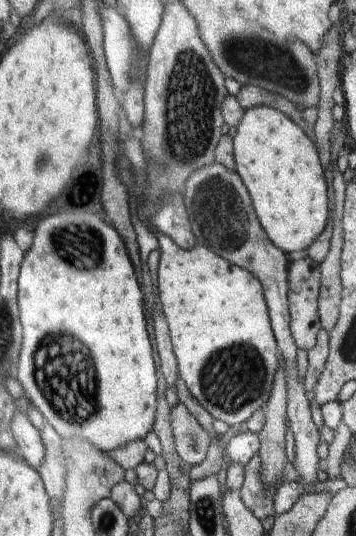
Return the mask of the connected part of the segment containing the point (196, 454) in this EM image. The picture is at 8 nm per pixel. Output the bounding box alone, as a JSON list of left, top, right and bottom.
[171,403,211,465]

